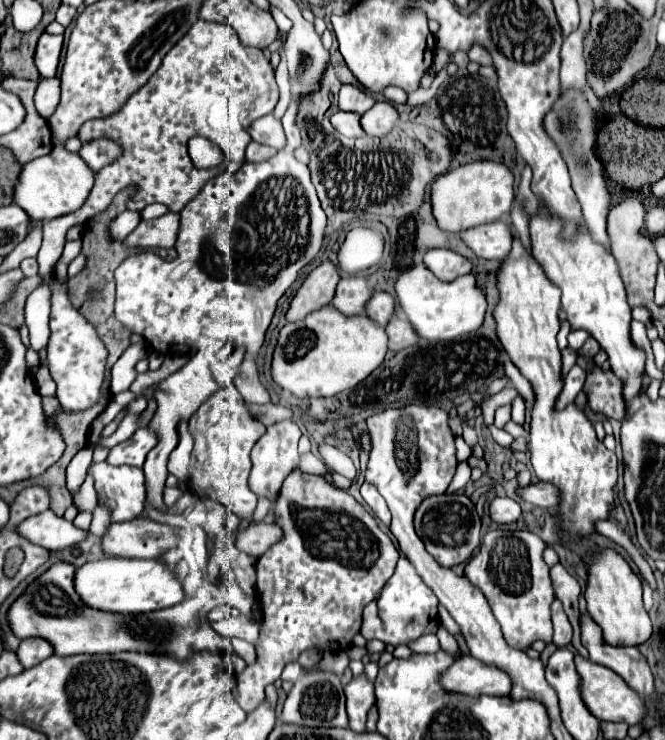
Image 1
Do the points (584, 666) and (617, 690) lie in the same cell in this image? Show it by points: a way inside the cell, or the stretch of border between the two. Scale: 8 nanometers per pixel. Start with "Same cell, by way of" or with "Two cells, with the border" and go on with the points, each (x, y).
Same cell, by way of (600, 682)

